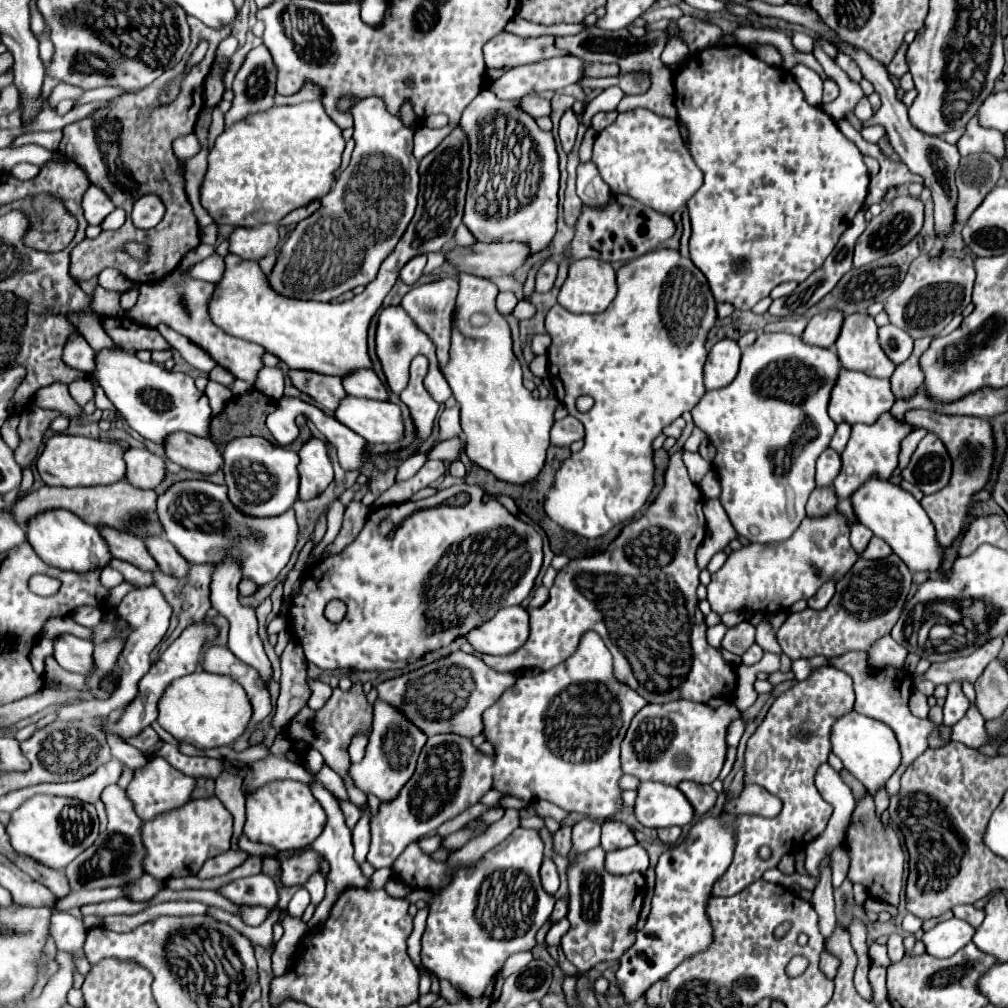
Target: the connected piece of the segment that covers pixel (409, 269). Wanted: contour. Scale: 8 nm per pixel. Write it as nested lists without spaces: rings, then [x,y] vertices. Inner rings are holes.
[[[420,254],[420,256],[416,256],[416,258],[406,262],[406,266],[400,270],[400,278],[406,284],[414,284],[422,276],[424,266],[426,266],[426,254]]]

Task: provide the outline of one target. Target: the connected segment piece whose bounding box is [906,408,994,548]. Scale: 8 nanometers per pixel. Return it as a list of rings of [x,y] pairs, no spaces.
[[[922,408],[908,410],[906,422],[912,428],[924,428],[930,434],[936,434],[944,442],[950,454],[952,476],[950,476],[948,486],[944,486],[940,492],[934,492],[932,496],[922,498],[922,506],[936,526],[940,544],[948,548],[958,536],[962,536],[966,528],[968,514],[974,506],[974,494],[988,486],[988,478],[994,466],[994,432],[988,420],[980,420],[972,416],[946,416],[946,414],[938,414],[938,412],[922,410]]]

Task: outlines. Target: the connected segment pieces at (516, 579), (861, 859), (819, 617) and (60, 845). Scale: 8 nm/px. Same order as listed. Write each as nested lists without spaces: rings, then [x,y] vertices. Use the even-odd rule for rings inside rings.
[[[456,484],[424,500],[404,500],[374,508],[352,544],[348,544],[340,554],[320,558],[316,564],[310,564],[308,570],[302,572],[298,594],[292,596],[288,604],[288,630],[302,646],[306,660],[322,670],[402,670],[424,654],[450,646],[456,638],[482,626],[506,604],[522,604],[530,596],[534,580],[542,568],[542,538],[530,524],[518,520],[502,504],[494,500],[484,504],[482,494],[482,488]],[[458,492],[470,492],[468,506],[440,506],[446,498]],[[332,598],[338,598],[348,606],[344,620],[338,624],[324,618],[324,606]]]
[[[868,794],[864,796],[864,800],[858,802],[852,822],[846,830],[846,838],[848,838],[848,850],[850,850],[848,880],[864,884],[872,898],[898,906],[906,856],[904,856],[904,850],[902,850],[902,844],[900,844],[896,832],[890,828],[884,828],[882,822],[876,818],[874,800],[868,798]]]
[[[896,554],[884,560],[864,560],[860,558],[836,584],[836,594],[822,610],[806,608],[802,612],[792,612],[786,622],[778,628],[778,642],[786,656],[812,658],[826,656],[836,658],[852,650],[866,650],[880,636],[888,634],[896,624],[900,610],[912,586],[912,572]]]
[[[38,794],[12,812],[6,830],[16,852],[26,854],[54,870],[64,870],[68,862],[72,862],[98,838],[98,816],[94,804],[86,804],[74,798]]]

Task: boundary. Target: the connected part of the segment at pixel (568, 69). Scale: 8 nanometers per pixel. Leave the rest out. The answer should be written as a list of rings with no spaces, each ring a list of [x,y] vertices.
[[[568,54],[562,58],[550,58],[526,66],[516,66],[506,70],[498,80],[494,80],[490,90],[504,100],[518,100],[532,92],[556,92],[584,78],[584,64],[586,62],[582,58]]]

